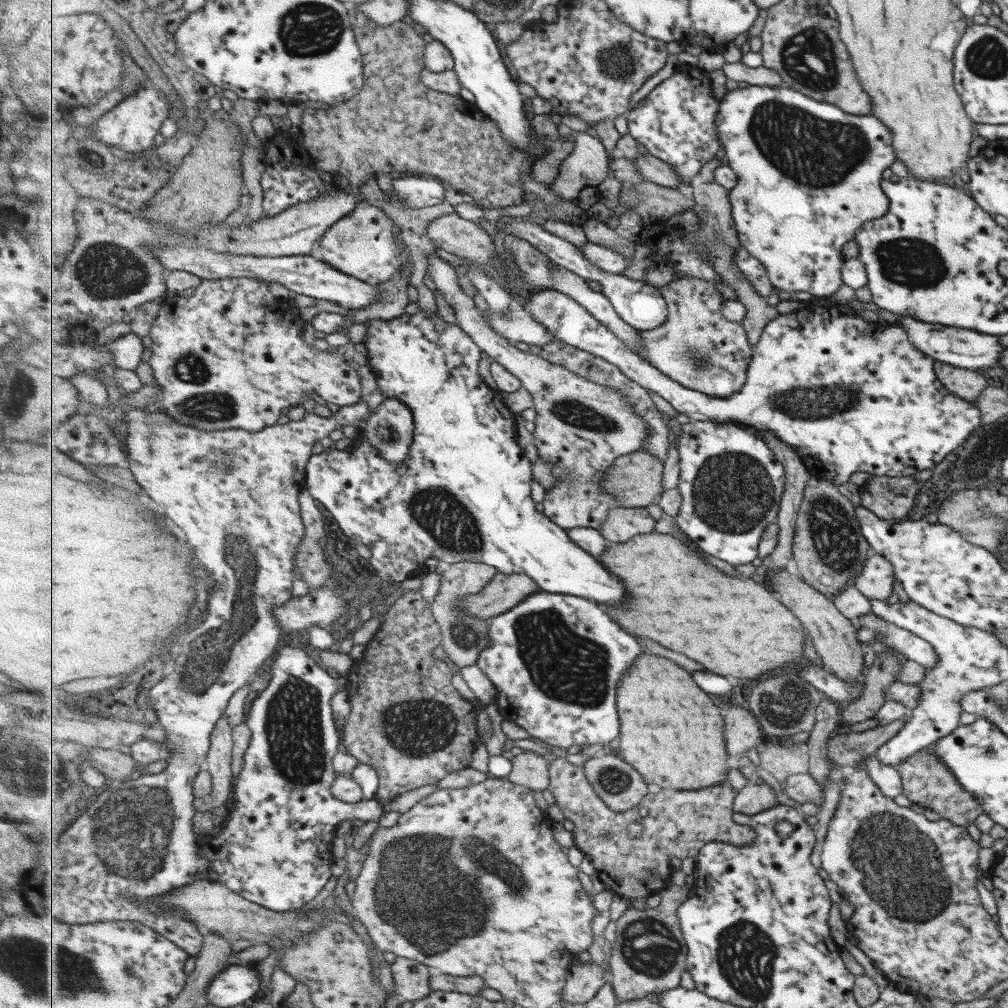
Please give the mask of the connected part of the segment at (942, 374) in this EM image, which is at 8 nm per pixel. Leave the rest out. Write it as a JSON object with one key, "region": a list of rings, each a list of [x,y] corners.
{"region":[[[935,361],[933,367],[946,390],[964,400],[975,401],[988,386],[986,378],[977,371],[958,368],[940,361]]]}

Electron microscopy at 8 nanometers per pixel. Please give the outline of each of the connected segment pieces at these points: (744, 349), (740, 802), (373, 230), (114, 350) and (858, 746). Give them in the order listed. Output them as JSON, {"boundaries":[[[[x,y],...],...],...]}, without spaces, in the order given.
{"boundaries":[[[[696,277],[676,278],[663,288],[669,304],[668,322],[656,330],[640,331],[647,360],[684,386],[724,398],[738,394],[749,381],[749,368],[756,353],[743,321],[732,322],[725,313],[724,294],[710,281]]],[[[767,783],[762,785],[748,784],[744,789],[738,792],[735,801],[737,812],[743,812],[749,815],[755,815],[766,810],[776,808],[780,805],[776,790]]],[[[362,204],[325,234],[320,241],[319,251],[324,261],[338,270],[379,286],[394,277],[410,277],[414,272],[409,249],[399,234],[400,228],[381,207]]],[[[134,331],[126,336],[108,341],[105,346],[112,354],[113,366],[134,371],[142,364],[142,356],[146,350],[144,338]]],[[[906,717],[859,733],[840,732],[827,743],[827,759],[838,766],[857,766],[863,756],[877,752],[904,726]]]]}

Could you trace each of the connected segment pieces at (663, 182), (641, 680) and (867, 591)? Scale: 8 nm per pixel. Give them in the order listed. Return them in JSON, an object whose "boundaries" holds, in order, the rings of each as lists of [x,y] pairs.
{"boundaries":[[[[650,152],[646,155],[641,154],[639,158],[635,158],[632,162],[639,168],[644,181],[674,189],[682,186],[681,174],[677,171],[677,168],[672,163],[658,158]]],[[[642,655],[634,667],[628,669],[619,688],[619,708],[621,711],[622,734],[619,752],[630,764],[644,775],[649,784],[658,784],[661,788],[681,790],[701,790],[727,782],[729,744],[726,738],[727,720],[720,706],[704,692],[692,674],[680,664],[656,656]]],[[[874,552],[870,561],[866,561],[862,567],[862,573],[858,575],[854,587],[869,600],[886,601],[897,587],[894,568],[886,558]]]]}

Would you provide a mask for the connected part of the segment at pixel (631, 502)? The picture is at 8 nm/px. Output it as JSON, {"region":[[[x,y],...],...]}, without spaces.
{"region":[[[640,450],[618,458],[601,486],[617,496],[620,507],[640,508],[660,503],[665,490],[665,461],[649,450]]]}

